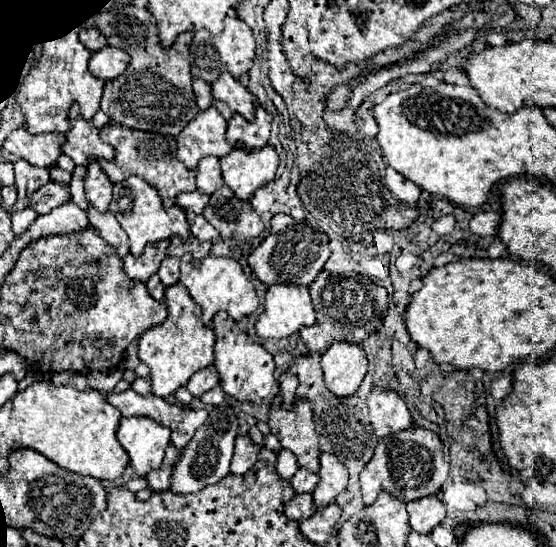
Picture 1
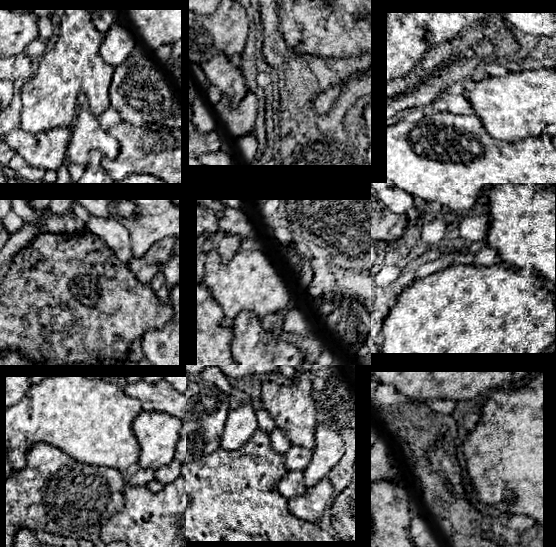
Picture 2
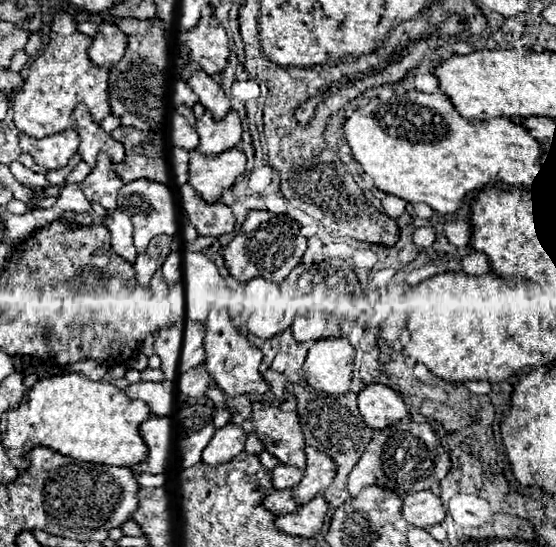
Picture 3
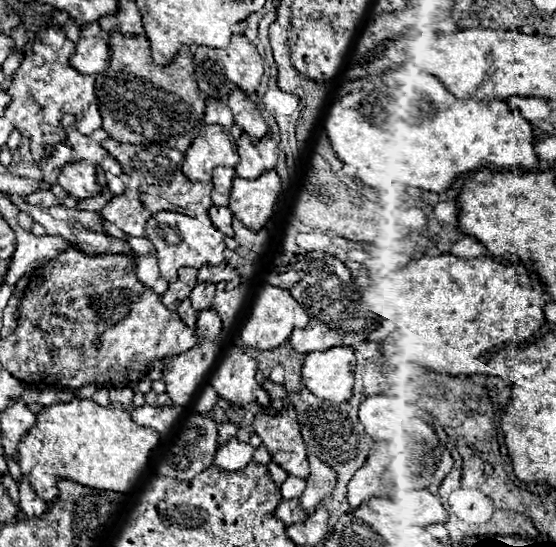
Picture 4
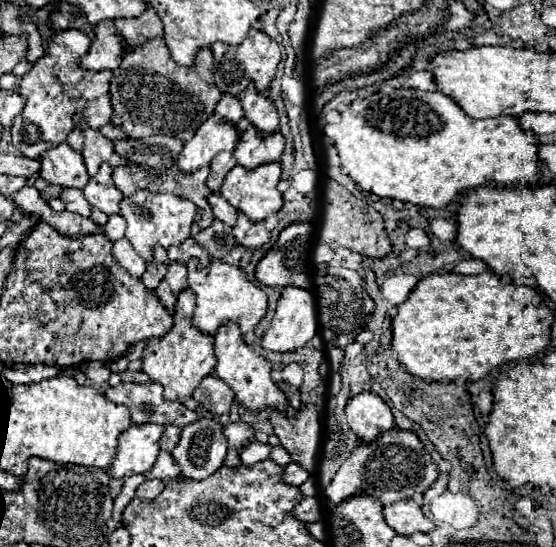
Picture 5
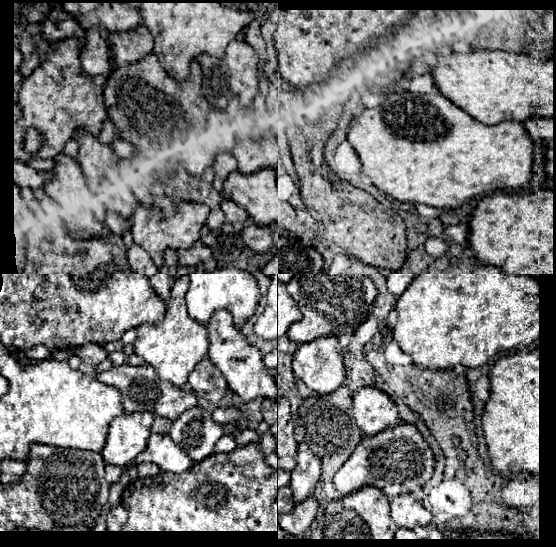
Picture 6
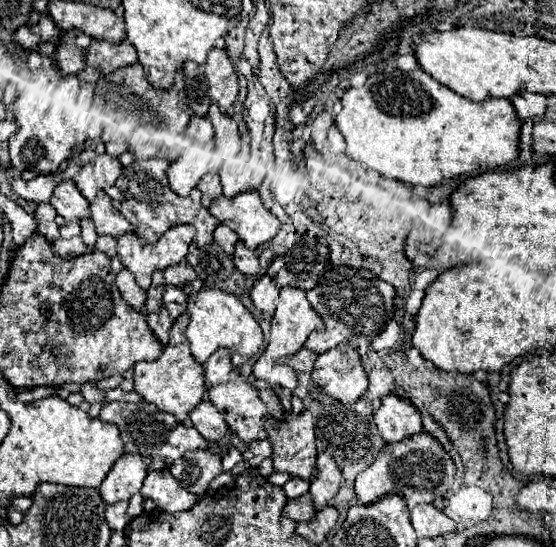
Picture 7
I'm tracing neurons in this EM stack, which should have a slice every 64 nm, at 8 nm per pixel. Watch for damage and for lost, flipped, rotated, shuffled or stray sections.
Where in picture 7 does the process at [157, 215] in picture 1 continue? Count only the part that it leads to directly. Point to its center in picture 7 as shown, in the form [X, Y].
[173, 249]

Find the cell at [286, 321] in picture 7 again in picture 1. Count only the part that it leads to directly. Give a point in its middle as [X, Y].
[288, 307]

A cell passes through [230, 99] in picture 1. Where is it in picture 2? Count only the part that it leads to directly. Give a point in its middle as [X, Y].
[219, 70]

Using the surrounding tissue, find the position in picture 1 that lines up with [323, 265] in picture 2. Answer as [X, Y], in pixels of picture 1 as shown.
[338, 247]

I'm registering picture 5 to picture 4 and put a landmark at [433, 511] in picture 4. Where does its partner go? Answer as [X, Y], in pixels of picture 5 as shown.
[418, 516]

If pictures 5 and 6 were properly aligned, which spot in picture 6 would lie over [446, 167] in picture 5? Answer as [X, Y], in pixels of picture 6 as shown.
[463, 173]

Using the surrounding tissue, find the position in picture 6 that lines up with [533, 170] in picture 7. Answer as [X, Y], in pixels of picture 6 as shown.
[542, 191]

